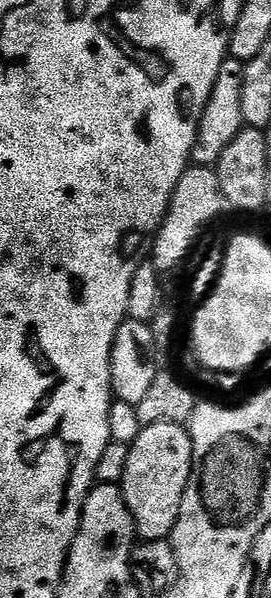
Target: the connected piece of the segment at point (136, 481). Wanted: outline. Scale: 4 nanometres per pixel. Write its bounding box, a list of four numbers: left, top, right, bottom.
[119,423,192,543]

